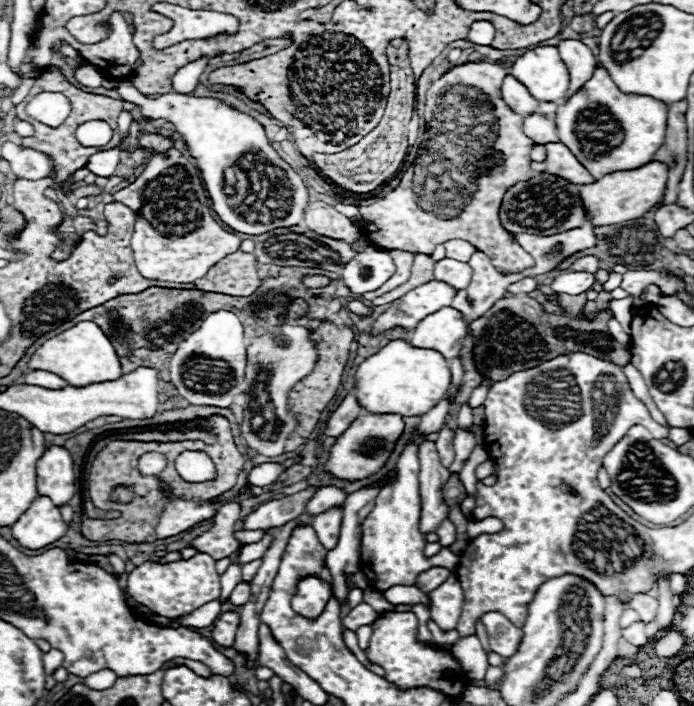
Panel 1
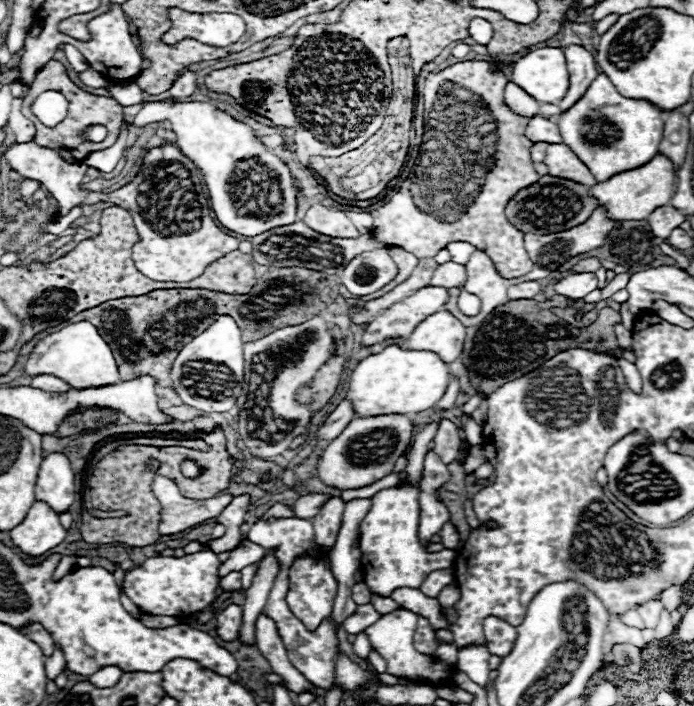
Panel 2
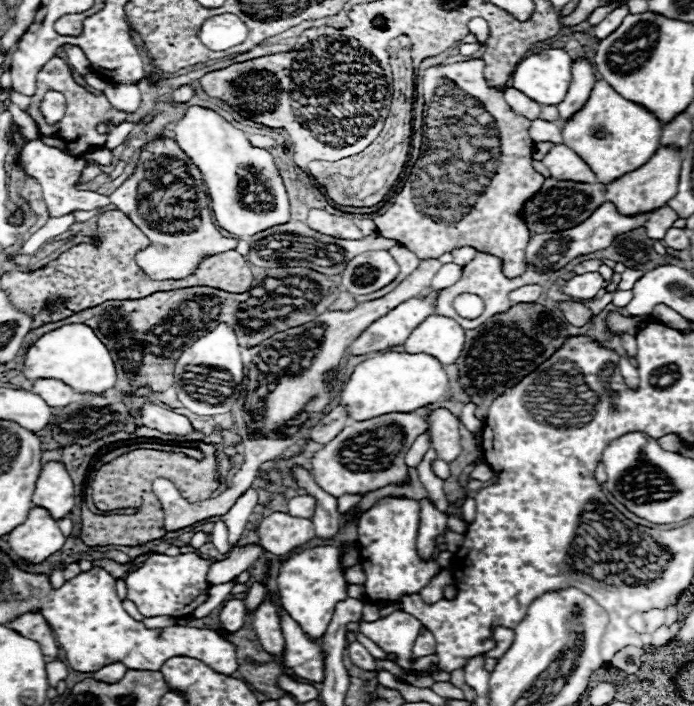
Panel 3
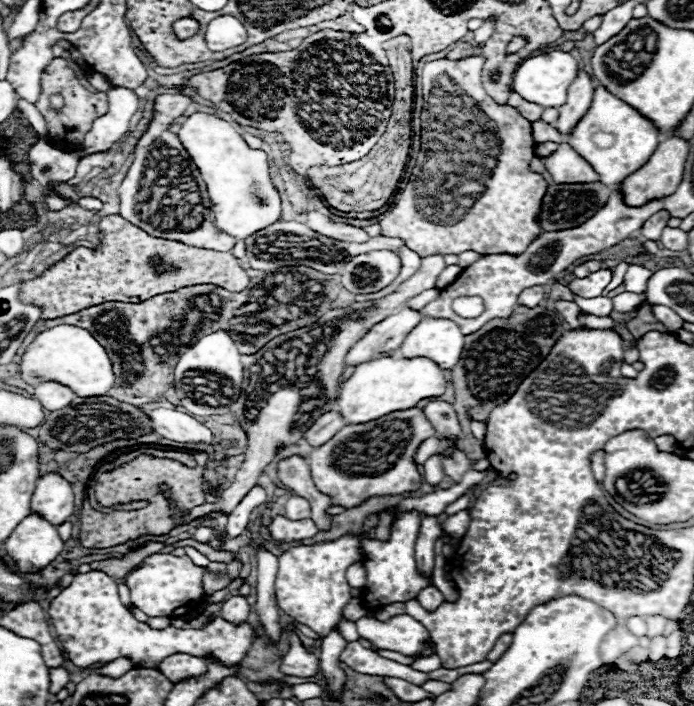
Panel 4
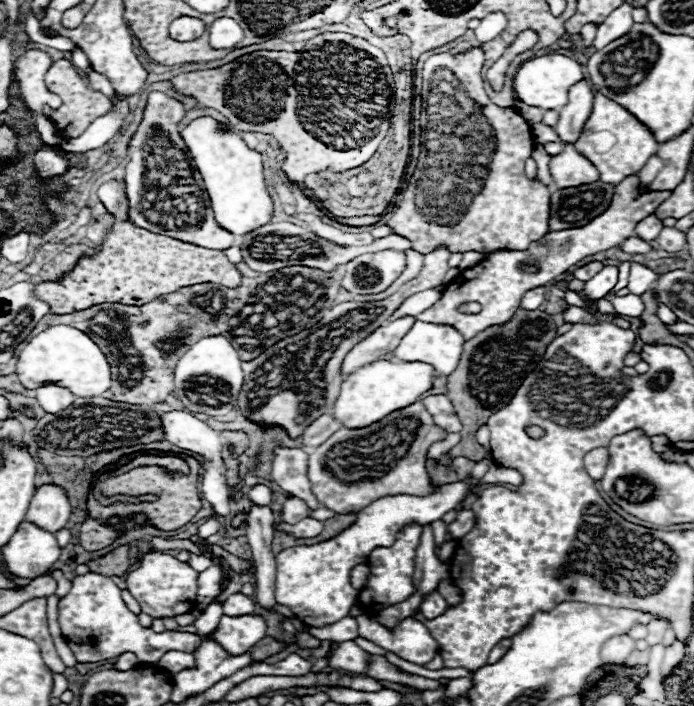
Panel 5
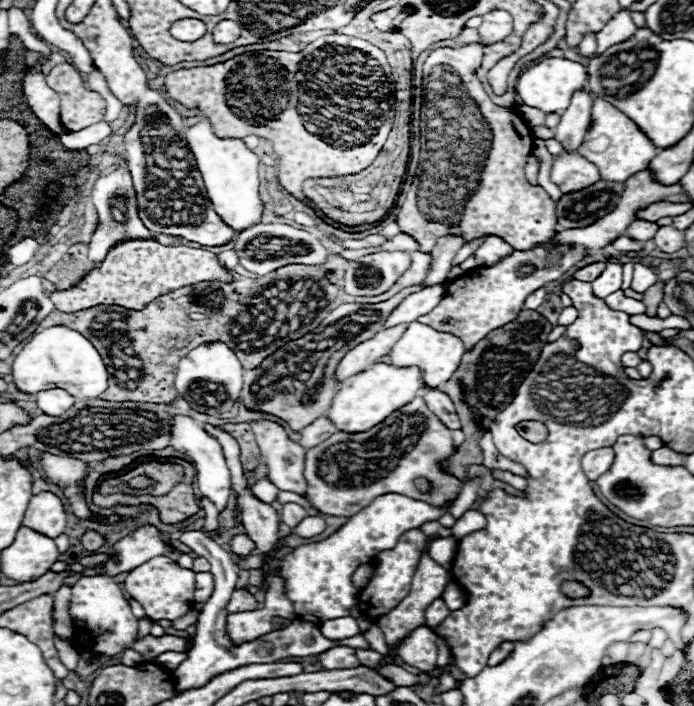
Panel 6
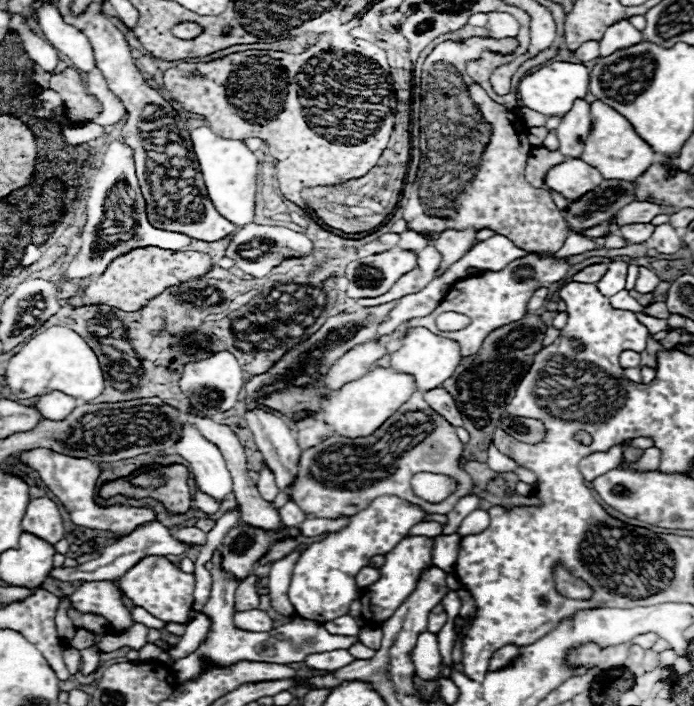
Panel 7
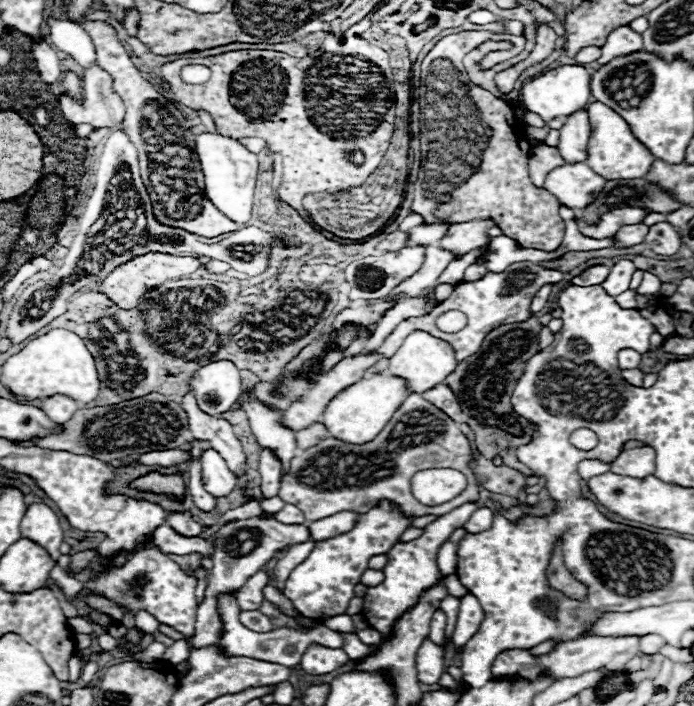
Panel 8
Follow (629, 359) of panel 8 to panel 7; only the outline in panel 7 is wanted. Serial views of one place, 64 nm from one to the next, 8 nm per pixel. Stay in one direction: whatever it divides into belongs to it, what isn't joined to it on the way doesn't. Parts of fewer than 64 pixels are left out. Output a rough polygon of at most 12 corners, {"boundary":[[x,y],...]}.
{"boundary":[[632,350],[620,354],[622,368],[640,366],[640,354]]}

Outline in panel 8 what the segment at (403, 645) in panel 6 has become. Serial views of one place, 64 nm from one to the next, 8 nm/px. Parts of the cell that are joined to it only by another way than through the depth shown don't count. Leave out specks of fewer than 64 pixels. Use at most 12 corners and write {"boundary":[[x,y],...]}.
{"boundary":[[430,638],[416,652],[422,684],[438,684],[444,652]]}

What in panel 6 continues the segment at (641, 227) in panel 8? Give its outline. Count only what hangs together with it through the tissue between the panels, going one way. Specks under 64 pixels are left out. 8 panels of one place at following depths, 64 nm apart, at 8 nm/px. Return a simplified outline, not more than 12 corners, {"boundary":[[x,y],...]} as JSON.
{"boundary":[[636,220],[626,236],[646,242],[658,232],[656,222]]}

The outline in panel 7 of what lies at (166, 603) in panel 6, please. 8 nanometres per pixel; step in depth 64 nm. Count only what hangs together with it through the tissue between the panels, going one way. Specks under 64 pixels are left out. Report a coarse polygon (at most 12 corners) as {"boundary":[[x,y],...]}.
{"boundary":[[164,556],[130,568],[118,588],[164,622],[186,622],[194,574]]}

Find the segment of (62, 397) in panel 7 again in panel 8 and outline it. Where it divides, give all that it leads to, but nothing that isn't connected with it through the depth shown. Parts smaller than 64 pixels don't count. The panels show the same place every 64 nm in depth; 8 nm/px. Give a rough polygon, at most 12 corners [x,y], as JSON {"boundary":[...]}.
{"boundary":[[62,394],[42,398],[40,408],[64,424],[78,410],[72,398]]}

